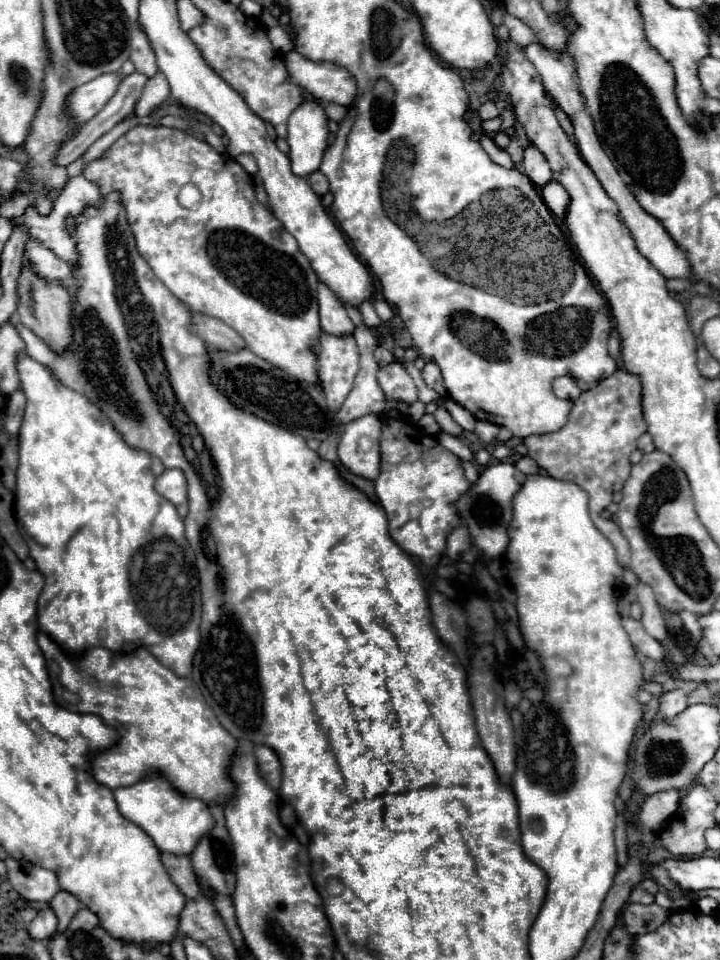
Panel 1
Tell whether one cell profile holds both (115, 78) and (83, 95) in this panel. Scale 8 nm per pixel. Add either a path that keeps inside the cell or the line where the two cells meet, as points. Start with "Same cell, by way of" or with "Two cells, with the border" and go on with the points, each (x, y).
Same cell, by way of (86, 99)

